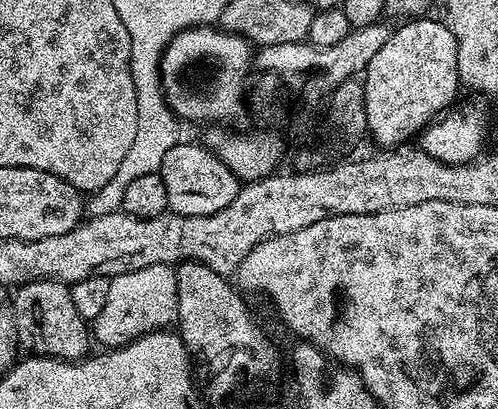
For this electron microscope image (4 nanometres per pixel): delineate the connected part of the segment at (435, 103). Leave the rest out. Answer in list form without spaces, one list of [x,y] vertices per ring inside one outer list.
[[[422,17],[419,19],[410,19],[402,22],[400,26],[394,30],[393,35],[387,41],[387,45],[383,45],[383,49],[379,49],[379,53],[375,53],[375,57],[371,57],[371,61],[365,67],[363,72],[363,82],[365,85],[365,109],[367,111],[367,131],[373,134],[373,139],[378,143],[381,149],[397,149],[405,143],[409,138],[420,136],[421,132],[438,118],[439,112],[445,113],[454,106],[453,98],[459,92],[459,80],[457,78],[457,42],[453,36],[453,31],[444,22],[441,23],[434,17]]]

